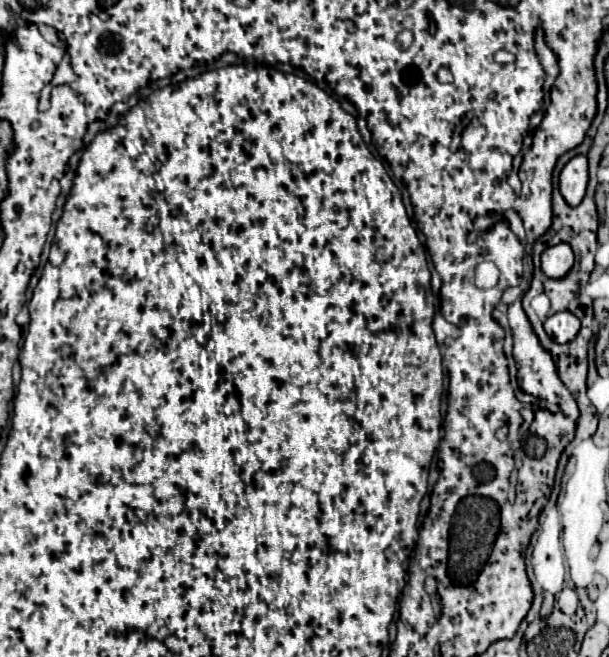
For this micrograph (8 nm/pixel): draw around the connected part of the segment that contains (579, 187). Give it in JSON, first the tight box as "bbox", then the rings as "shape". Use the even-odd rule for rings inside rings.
{"bbox":[560,156,588,206],"shape":[[[574,156],[560,172],[560,194],[568,206],[578,206],[584,198],[588,184],[588,160],[586,156]]]}

